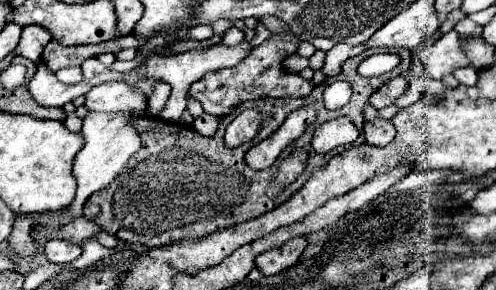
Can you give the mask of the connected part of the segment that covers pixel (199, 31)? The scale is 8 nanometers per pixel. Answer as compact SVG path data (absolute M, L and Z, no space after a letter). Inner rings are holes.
M210 24L194 26L194 28L190 28L190 32L188 32L188 38L194 38L194 40L206 40L206 38L210 38L210 36L214 36Z

